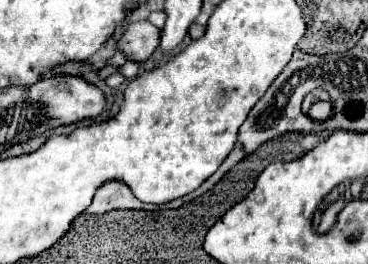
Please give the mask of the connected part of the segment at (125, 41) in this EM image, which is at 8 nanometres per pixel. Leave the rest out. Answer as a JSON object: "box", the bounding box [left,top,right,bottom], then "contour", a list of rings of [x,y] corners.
{"box":[116,21,160,61],"contour":[[[150,21],[130,23],[128,29],[116,43],[116,49],[122,51],[130,61],[146,61],[160,43],[160,31]]]}

